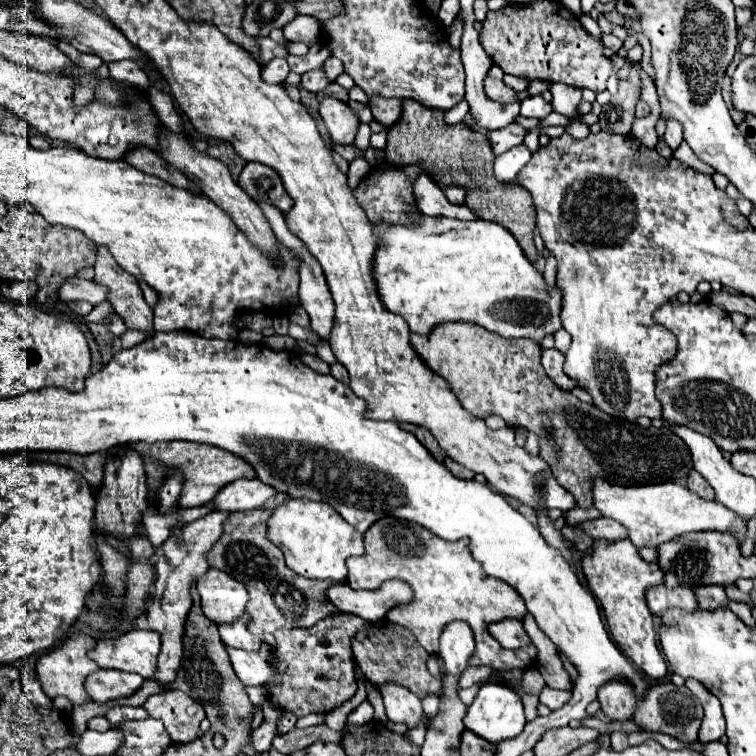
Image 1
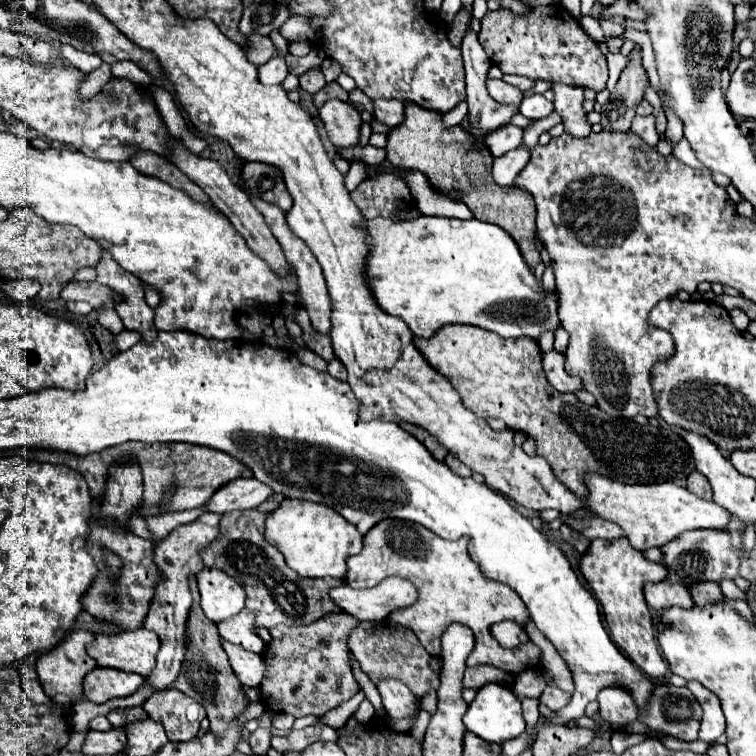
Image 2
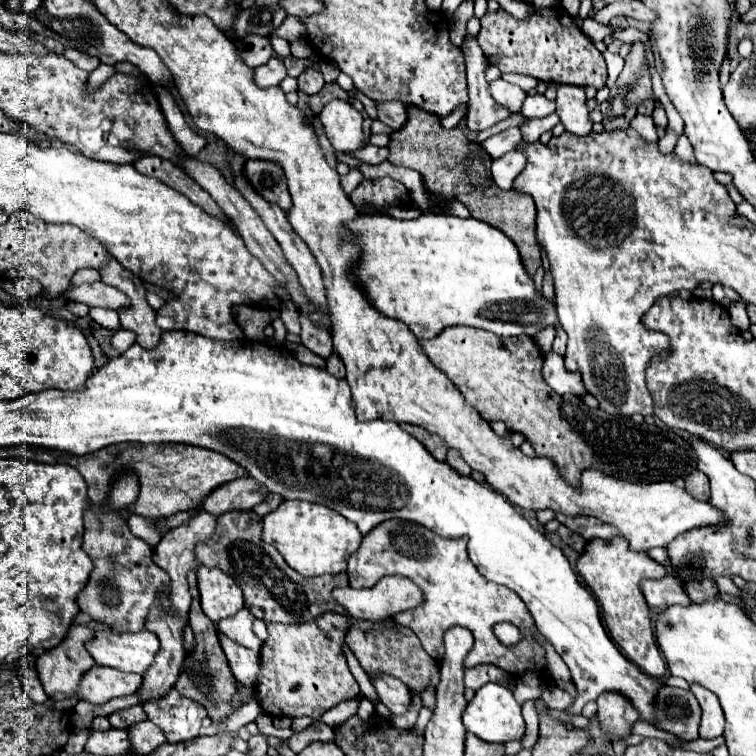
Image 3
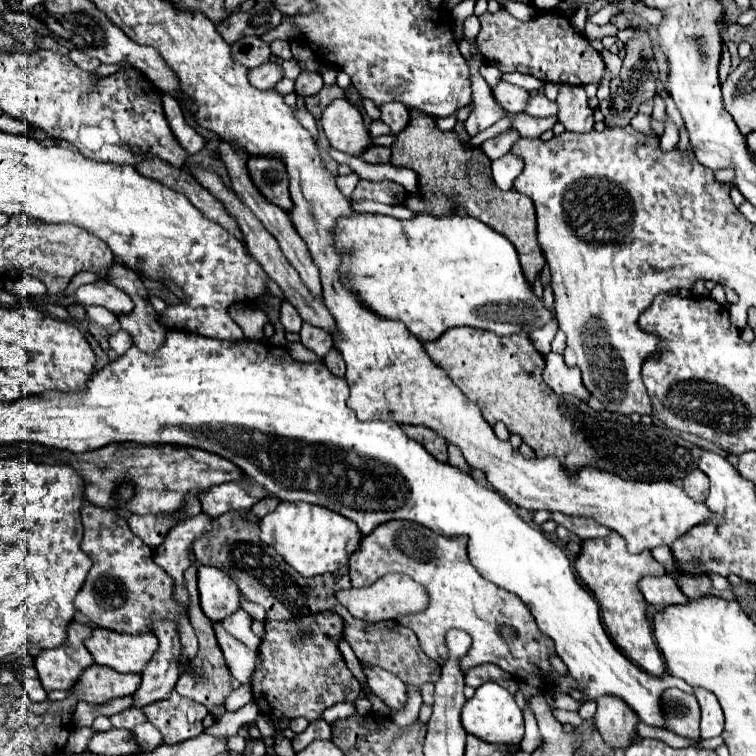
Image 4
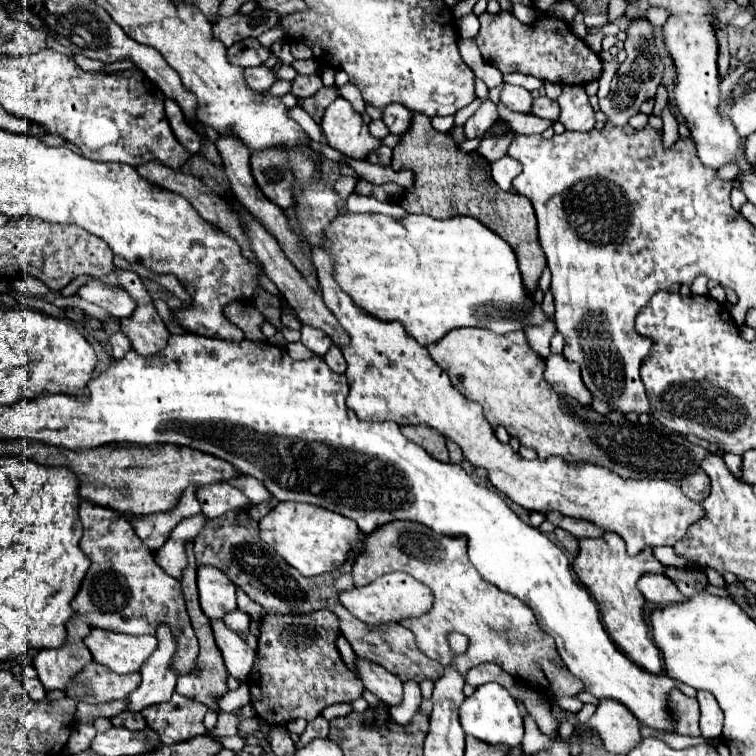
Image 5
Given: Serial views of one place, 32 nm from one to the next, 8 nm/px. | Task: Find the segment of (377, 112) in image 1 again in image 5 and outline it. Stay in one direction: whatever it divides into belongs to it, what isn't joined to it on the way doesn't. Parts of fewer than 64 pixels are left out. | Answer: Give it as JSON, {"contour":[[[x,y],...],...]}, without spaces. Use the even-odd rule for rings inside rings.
{"contour":[[[390,104],[384,108],[384,124],[388,126],[390,134],[398,134],[402,136],[412,122],[412,112],[408,112],[408,108],[400,106],[400,104]]]}

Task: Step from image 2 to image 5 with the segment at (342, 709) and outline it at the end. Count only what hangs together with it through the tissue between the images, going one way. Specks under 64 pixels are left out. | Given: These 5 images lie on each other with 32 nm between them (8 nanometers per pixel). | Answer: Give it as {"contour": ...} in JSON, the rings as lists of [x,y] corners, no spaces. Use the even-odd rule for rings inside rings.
{"contour":[[[338,703],[325,708],[322,711],[322,716],[330,721],[334,718],[346,716],[346,714],[349,714],[352,710],[349,703]]]}

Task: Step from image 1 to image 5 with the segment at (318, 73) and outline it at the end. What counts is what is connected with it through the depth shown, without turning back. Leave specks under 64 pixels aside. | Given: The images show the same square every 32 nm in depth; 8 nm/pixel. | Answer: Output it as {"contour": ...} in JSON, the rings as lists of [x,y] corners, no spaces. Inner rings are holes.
{"contour":[[[316,74],[296,76],[296,78],[292,80],[290,94],[294,94],[296,98],[308,98],[308,96],[312,96],[316,90],[320,90],[320,88],[322,88],[320,76],[316,76]]]}

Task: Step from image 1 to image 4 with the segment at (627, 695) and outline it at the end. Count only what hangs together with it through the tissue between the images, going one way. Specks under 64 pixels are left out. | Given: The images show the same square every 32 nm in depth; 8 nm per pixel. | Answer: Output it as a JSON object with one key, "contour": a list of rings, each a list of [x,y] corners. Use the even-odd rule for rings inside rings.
{"contour":[[[602,696],[596,702],[598,710],[592,716],[592,724],[598,728],[610,750],[626,750],[638,736],[638,716],[620,698]]]}

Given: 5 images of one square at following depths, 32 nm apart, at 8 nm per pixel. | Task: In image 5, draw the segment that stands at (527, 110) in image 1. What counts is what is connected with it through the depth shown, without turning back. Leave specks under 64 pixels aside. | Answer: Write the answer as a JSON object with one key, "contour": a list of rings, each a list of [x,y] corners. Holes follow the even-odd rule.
{"contour":[[[538,96],[538,98],[534,98],[532,114],[546,118],[550,122],[556,122],[558,116],[560,116],[560,106],[556,104],[556,100],[550,100],[548,96]]]}

